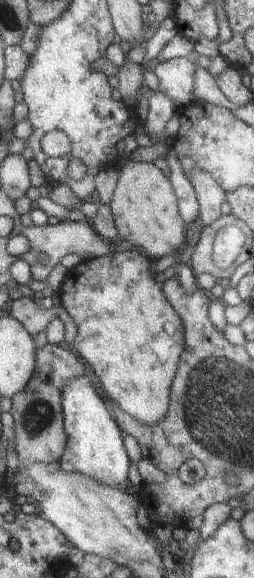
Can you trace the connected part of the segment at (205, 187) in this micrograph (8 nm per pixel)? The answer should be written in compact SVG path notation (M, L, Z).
M194 168L186 177L190 180L197 197L198 218L202 220L202 224L212 225L222 218L221 206L225 202L226 193L206 170Z

